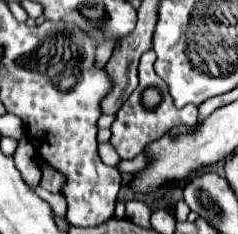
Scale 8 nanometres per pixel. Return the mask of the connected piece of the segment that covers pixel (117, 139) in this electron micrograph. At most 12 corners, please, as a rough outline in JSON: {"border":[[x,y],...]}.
{"border":[[153,50],[139,62],[139,86],[111,124],[111,146],[123,160],[197,108],[175,108],[153,70]]}

